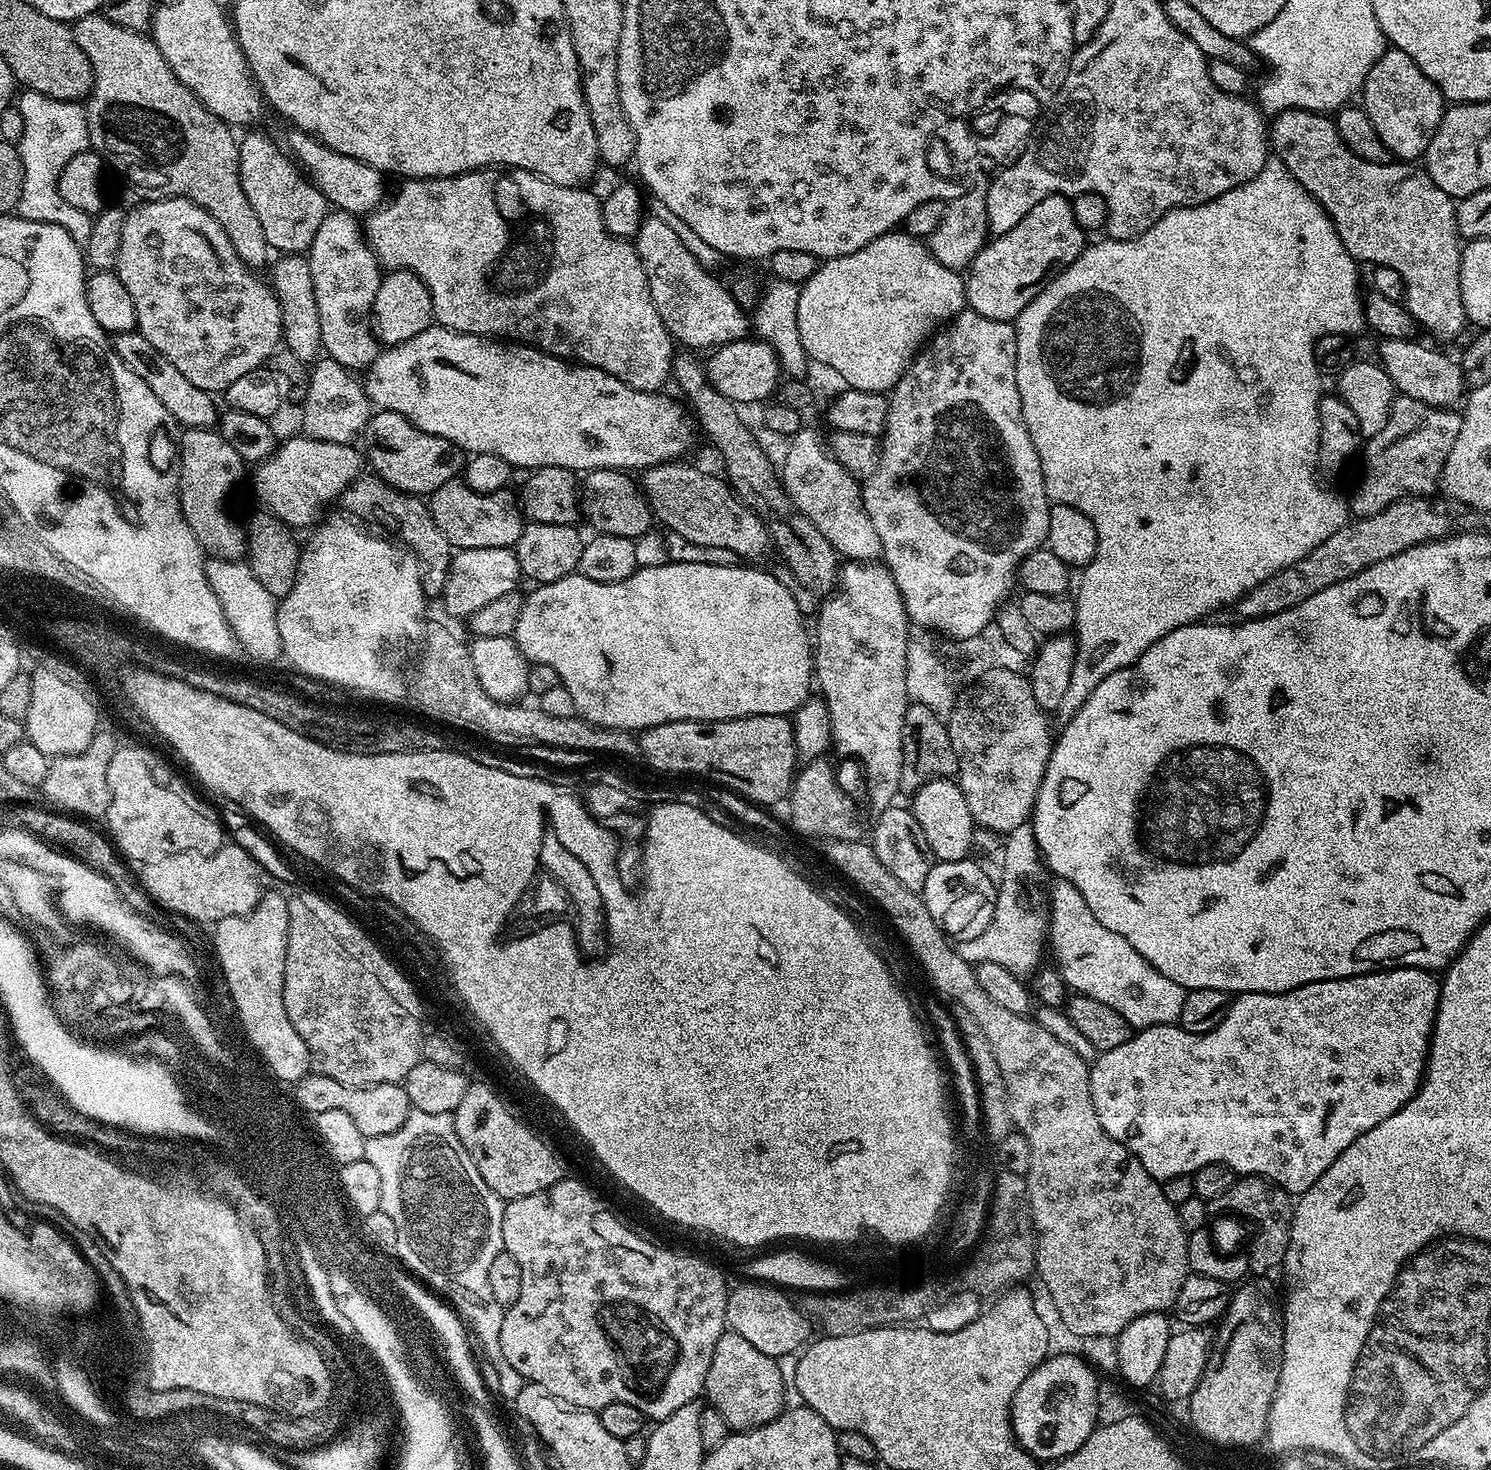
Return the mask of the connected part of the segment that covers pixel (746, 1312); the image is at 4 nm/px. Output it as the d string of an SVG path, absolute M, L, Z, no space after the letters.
M742 1283L737 1288L735 1285L728 1293L726 1325L730 1331L746 1338L750 1346L762 1350L762 1354L767 1356L779 1358L799 1353L809 1343L814 1328L809 1318L797 1308L797 1301L784 1288L775 1284Z

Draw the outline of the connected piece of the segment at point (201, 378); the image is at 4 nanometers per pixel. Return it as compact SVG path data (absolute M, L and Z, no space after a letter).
M177 196L148 198L145 201L145 204L136 204L132 209L129 207L124 213L122 246L118 246L118 262L114 269L116 277L122 282L122 286L126 286L126 290L130 290L130 298L134 298L136 327L142 334L142 338L146 338L146 342L150 342L150 346L154 346L154 350L158 350L162 358L167 358L182 373L182 378L194 382L194 386L202 390L222 394L228 389L230 382L242 378L242 374L250 374L256 368L265 367L273 352L281 347L284 331L282 330L280 303L276 293L272 291L271 283L265 277L263 280L262 277L255 276L252 273L255 271L246 262L242 262L242 258L238 258L238 250L230 246L230 238L226 238L226 230L218 226L216 219L205 208Z

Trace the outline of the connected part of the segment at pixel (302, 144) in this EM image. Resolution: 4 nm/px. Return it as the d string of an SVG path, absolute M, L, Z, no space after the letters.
M292 130L292 133L289 134L288 148L287 151L290 153L291 159L299 165L314 187L326 197L333 209L351 212L357 218L364 218L369 212L384 203L386 176L374 166L358 162L346 154L338 154L316 137L299 130Z

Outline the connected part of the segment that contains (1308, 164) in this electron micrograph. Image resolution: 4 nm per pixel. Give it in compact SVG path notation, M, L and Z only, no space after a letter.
M1295 108L1294 110L1275 113L1273 120L1276 121L1273 124L1271 121L1270 124L1270 148L1274 153L1275 159L1281 160L1286 166L1286 170L1290 170L1290 174L1294 174L1296 181L1324 208L1325 214L1330 218L1330 222L1334 224L1334 230L1338 234L1338 238L1342 238L1342 246L1346 246L1348 253L1358 262L1364 263L1365 260L1368 266L1381 264L1382 266L1390 266L1394 270L1398 270L1398 274L1402 274L1404 279L1404 299L1402 303L1408 309L1412 319L1416 321L1421 329L1425 328L1430 335L1437 336L1440 340L1454 339L1463 330L1464 324L1466 325L1466 317L1464 315L1464 307L1462 306L1462 290L1460 289L1462 237L1456 230L1456 204L1453 197L1446 195L1432 181L1427 170L1417 166L1415 163L1385 162L1379 164L1378 162L1366 162L1366 158L1358 158L1358 154L1351 152L1346 146L1346 142L1342 142L1335 123L1327 115Z

